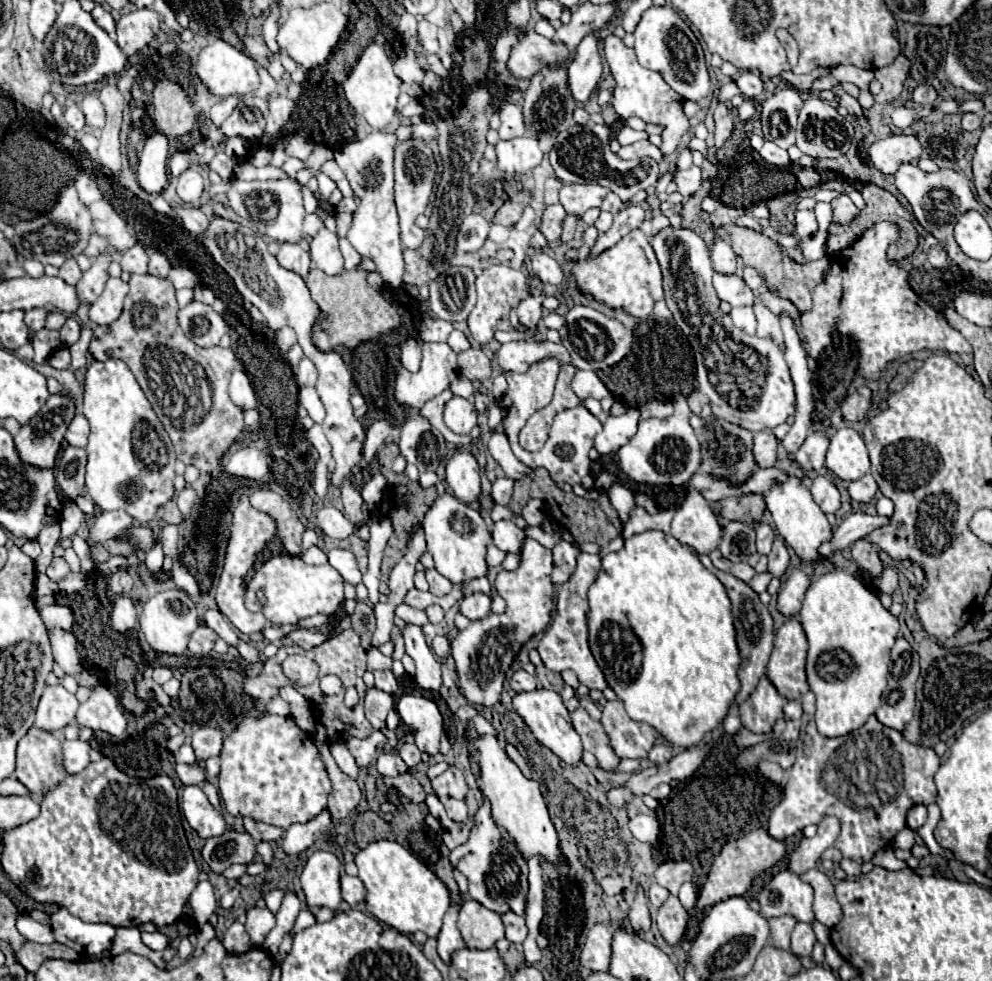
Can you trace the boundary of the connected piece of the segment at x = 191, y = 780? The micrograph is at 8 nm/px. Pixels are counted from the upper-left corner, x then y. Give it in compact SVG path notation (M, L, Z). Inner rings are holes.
M177 765L175 771L183 785L201 785L205 779L203 771L197 765Z

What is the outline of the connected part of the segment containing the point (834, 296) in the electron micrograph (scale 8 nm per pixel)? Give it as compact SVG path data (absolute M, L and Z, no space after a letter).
M879 223L873 229L867 229L851 247L831 255L829 275L817 285L813 307L799 317L799 333L811 357L817 357L823 345L831 343L835 331L857 339L861 351L857 373L869 379L881 377L887 361L913 351L941 351L950 355L971 353L969 341L949 327L939 311L915 295L909 285L909 273L887 259L885 251L895 239L897 227L893 223Z

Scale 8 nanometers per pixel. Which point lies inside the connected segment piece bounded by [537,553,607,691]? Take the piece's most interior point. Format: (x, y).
(564, 645)

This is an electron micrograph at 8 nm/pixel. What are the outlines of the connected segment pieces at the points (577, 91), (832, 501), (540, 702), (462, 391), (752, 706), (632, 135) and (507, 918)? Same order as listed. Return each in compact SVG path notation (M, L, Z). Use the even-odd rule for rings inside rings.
M615 11L615 15L609 19L609 23L593 33L587 33L583 41L579 43L573 61L569 65L569 89L577 103L583 103L589 99L593 89L597 87L601 75L603 75L603 59L601 59L601 47L599 41L605 41L619 19L623 17L621 11Z
M819 475L813 479L813 485L811 485L811 495L813 499L817 501L817 505L829 515L829 513L837 513L837 509L841 507L841 495L839 495L839 489L835 487L835 483L825 477L825 475Z
M535 689L535 691L523 691L523 693L515 693L513 697L513 711L527 723L527 727L533 731L533 735L537 737L537 741L541 745L545 745L547 749L551 749L561 761L575 765L581 759L581 739L577 735L577 731L571 725L571 717L569 711L563 705L563 699L559 693L549 691L549 689Z
M458 376L451 384L450 389L455 395L461 395L461 397L467 397L467 399L471 399L473 397L473 393L475 393L475 389L473 389L473 385L471 385L471 381L464 376Z
M763 675L751 697L739 705L743 727L753 733L767 733L779 717L783 717L785 699L775 691L775 685Z
M625 125L617 134L616 139L621 146L626 146L635 143L635 141L647 139L647 133L645 133L645 131L635 131L635 129L631 129L629 125Z
M505 913L503 915L503 925L505 925L505 937L511 943L523 943L527 937L527 925L525 919L515 915L515 913Z

